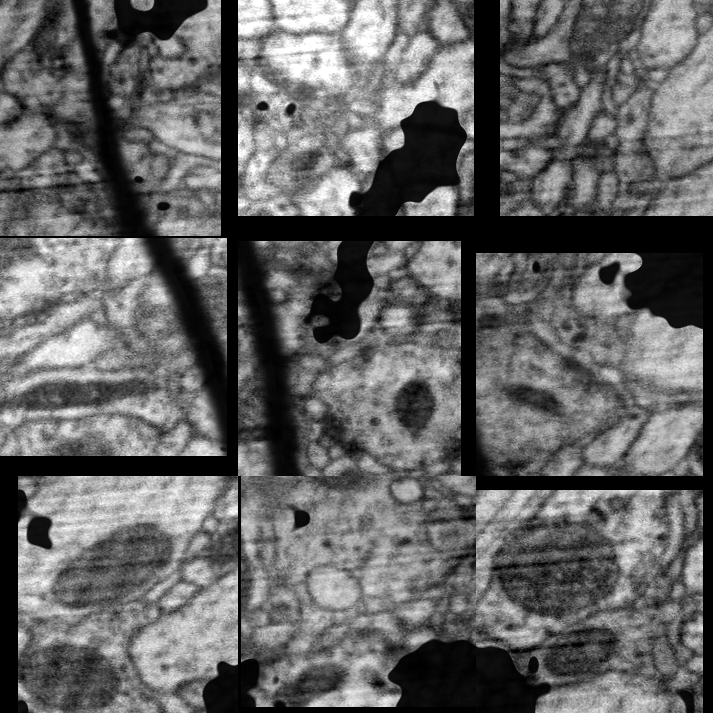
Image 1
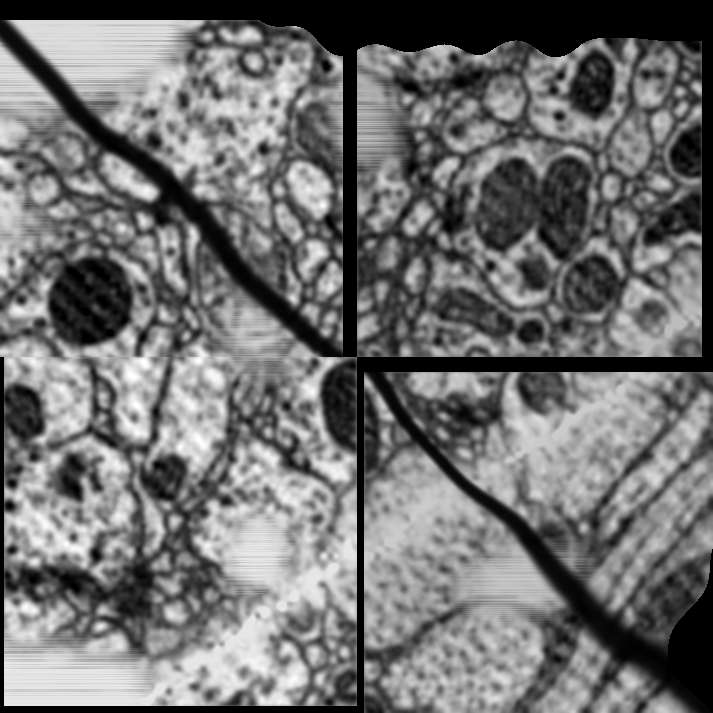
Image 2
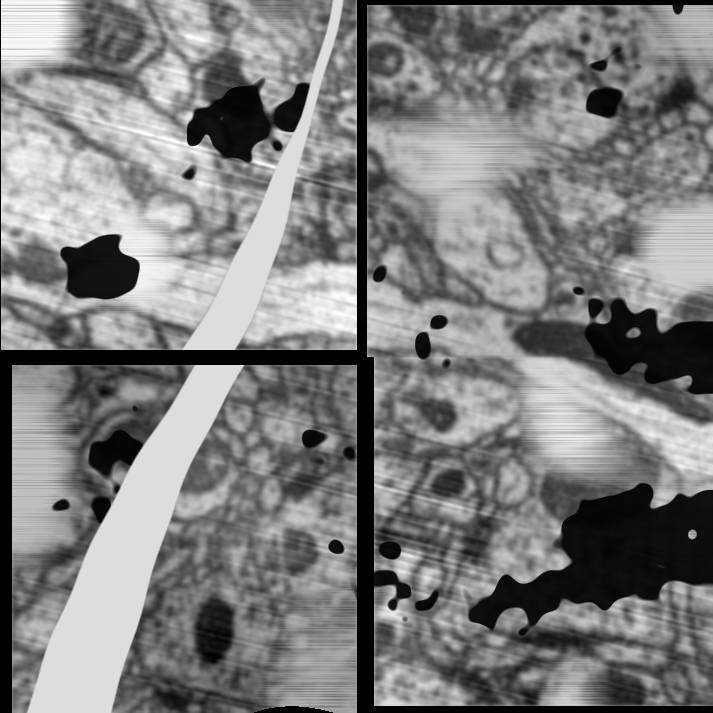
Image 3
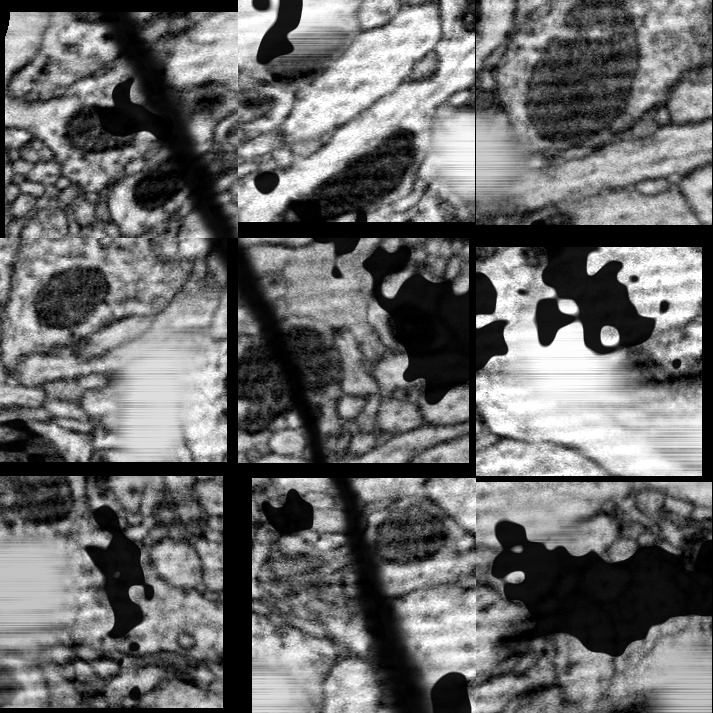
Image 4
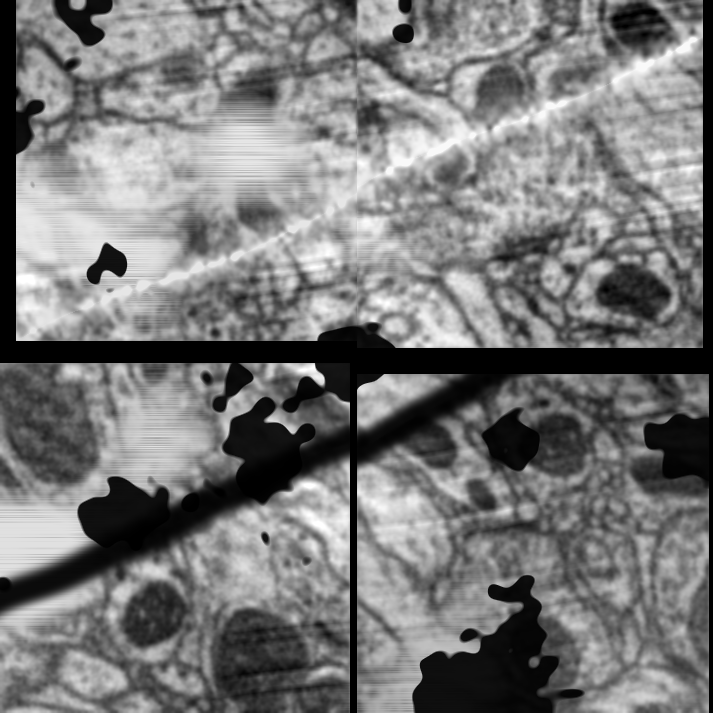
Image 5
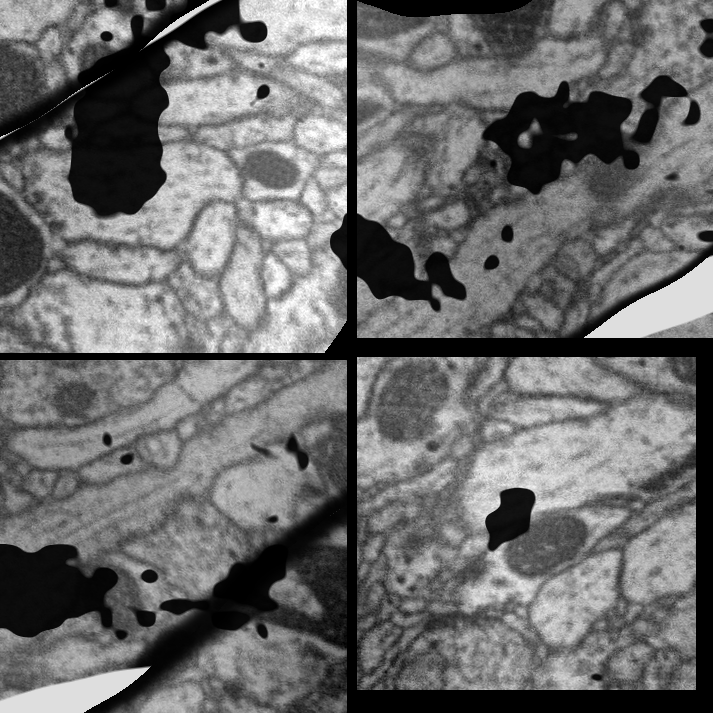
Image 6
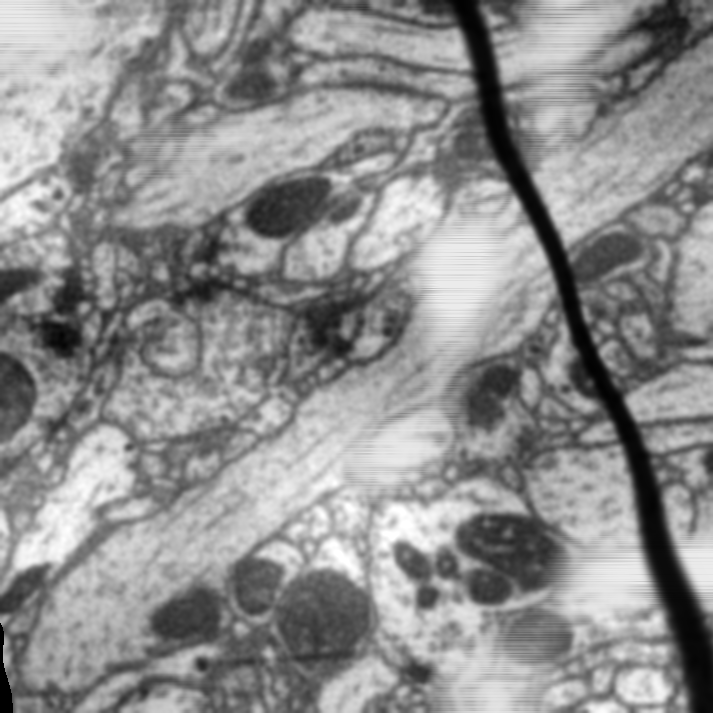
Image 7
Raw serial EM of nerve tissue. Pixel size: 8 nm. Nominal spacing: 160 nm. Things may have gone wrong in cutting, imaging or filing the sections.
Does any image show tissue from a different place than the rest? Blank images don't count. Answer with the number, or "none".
2

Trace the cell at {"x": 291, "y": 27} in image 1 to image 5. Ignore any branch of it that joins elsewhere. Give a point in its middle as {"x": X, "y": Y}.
{"x": 48, "y": 92}

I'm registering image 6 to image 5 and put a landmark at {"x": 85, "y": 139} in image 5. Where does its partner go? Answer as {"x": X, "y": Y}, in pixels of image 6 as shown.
{"x": 172, "y": 313}

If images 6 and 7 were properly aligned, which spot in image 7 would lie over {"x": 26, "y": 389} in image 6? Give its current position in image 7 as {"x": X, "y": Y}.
{"x": 142, "y": 406}

